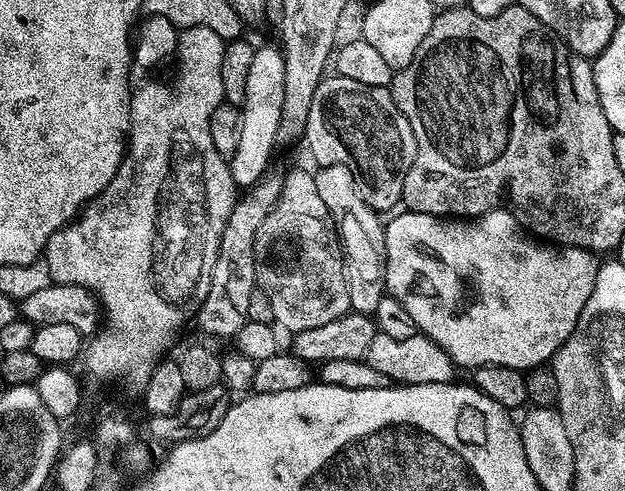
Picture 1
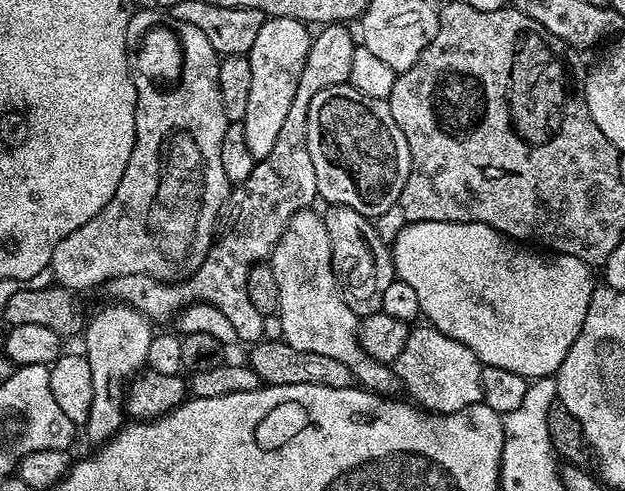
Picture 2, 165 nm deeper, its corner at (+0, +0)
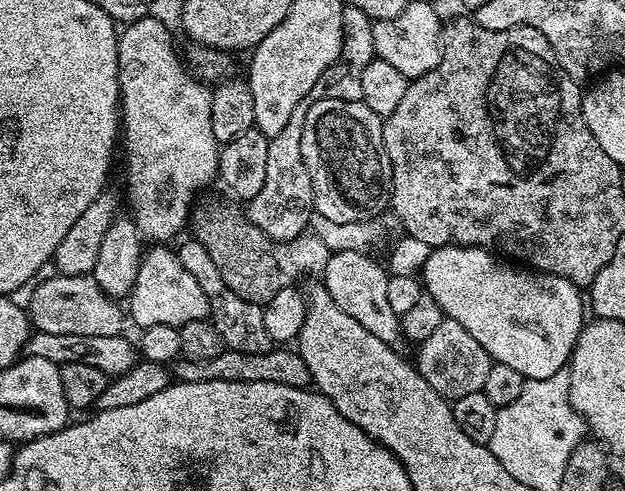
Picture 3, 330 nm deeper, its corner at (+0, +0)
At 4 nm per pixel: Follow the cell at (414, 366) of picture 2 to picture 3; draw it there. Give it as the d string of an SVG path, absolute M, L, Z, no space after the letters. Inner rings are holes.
M444 319L426 338L418 345L420 352L414 359L415 367L419 368L422 378L438 390L438 394L445 398L457 400L466 394L483 392L486 374L490 374L490 366L494 363L491 356L488 356L486 350L482 350L477 340L470 335L462 326L458 326L456 320Z

